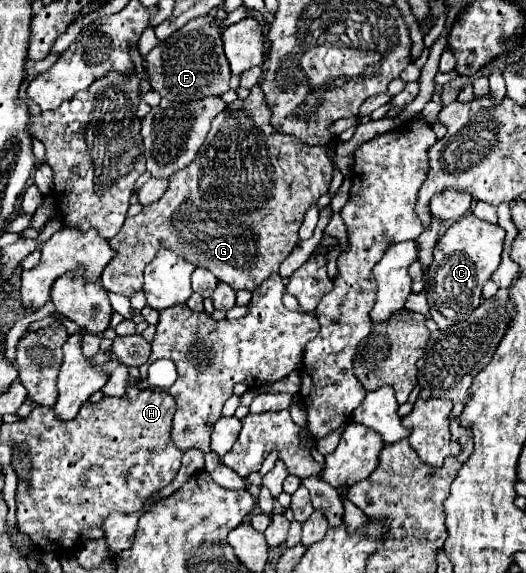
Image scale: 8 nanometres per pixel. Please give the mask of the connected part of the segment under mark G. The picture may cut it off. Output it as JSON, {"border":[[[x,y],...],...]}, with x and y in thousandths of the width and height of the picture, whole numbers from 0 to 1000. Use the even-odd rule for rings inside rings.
{"border":[[[500,134],[477,152],[470,173],[443,176],[405,208],[375,274],[321,309],[314,340],[302,351],[272,361],[264,375],[241,379],[230,403],[207,417],[219,449],[192,476],[192,497],[203,508],[238,518],[253,518],[260,508],[268,508],[272,469],[287,459],[302,435],[321,435],[371,466],[401,473],[416,490],[435,494],[447,508],[485,508],[511,480],[530,473],[530,462],[568,421],[565,403],[576,389],[580,368],[625,330],[633,281],[618,267],[618,257],[587,257],[568,250],[568,243],[534,236],[519,225],[519,194],[504,176],[496,141]]]}

